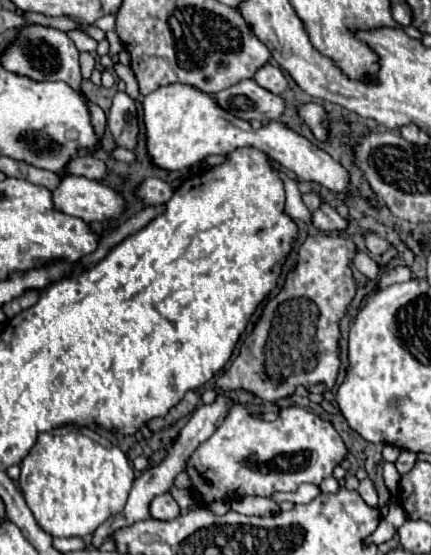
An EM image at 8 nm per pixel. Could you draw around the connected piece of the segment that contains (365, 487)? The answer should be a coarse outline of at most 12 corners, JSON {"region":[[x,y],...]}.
{"region":[[369,478],[359,484],[357,492],[367,506],[379,506],[375,486]]}

